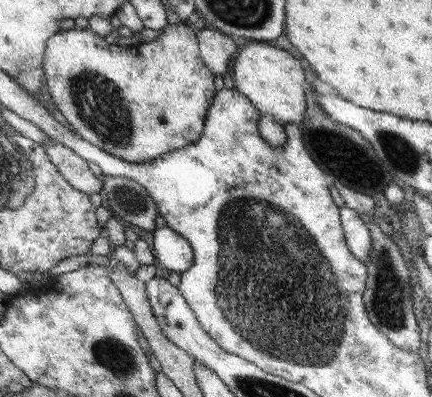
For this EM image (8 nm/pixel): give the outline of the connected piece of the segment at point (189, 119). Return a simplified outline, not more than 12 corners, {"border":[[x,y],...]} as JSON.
{"border":[[197,27],[138,49],[46,42],[52,101],[144,163],[196,143],[216,95]]}

